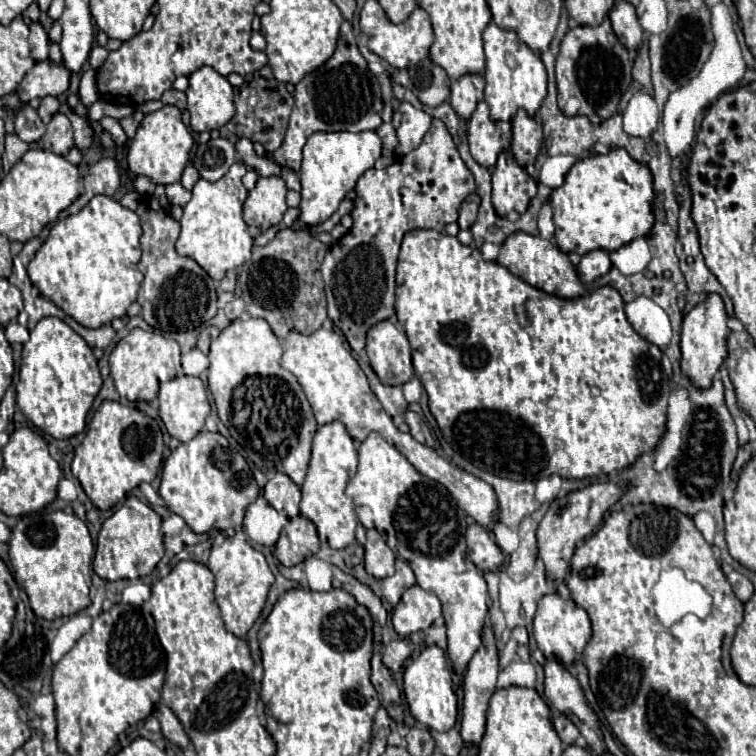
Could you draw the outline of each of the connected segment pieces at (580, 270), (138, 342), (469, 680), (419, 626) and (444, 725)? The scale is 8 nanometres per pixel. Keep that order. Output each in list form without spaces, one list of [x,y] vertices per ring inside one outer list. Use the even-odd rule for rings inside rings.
[[[591,250],[587,252],[579,266],[577,266],[577,274],[581,278],[581,282],[593,282],[595,278],[607,274],[611,270],[611,258],[607,250]]]
[[[135,328],[117,342],[113,352],[109,354],[109,367],[121,398],[127,398],[129,402],[151,402],[157,396],[160,380],[171,380],[182,373],[180,346],[174,339],[159,331]]]
[[[485,626],[483,628],[483,636],[481,636],[483,644],[481,648],[473,654],[473,658],[467,664],[465,670],[465,680],[463,680],[463,690],[465,690],[465,700],[463,700],[463,728],[461,728],[461,736],[465,742],[471,744],[479,744],[481,736],[485,732],[485,712],[489,706],[489,700],[495,692],[495,680],[499,674],[499,656],[497,656],[497,646],[495,646],[495,634],[493,628]]]
[[[415,584],[403,594],[401,602],[393,608],[393,628],[399,636],[407,638],[413,632],[427,630],[439,616],[441,616],[439,598]]]
[[[433,644],[427,646],[417,660],[413,660],[405,668],[403,676],[403,688],[405,688],[405,698],[409,702],[409,710],[415,720],[425,724],[427,728],[433,728],[437,732],[451,730],[457,722],[457,696],[453,692],[453,678],[451,678],[451,668],[447,664],[445,652]]]

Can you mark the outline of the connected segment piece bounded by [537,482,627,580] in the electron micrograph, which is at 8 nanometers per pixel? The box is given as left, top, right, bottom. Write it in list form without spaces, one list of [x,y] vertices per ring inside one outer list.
[[[603,482],[603,484],[591,484],[583,490],[569,492],[563,498],[555,498],[543,516],[539,528],[537,528],[537,556],[545,562],[545,570],[549,576],[565,580],[569,560],[573,558],[573,552],[577,548],[577,542],[591,536],[595,528],[601,524],[603,514],[627,492],[625,484],[615,482]]]

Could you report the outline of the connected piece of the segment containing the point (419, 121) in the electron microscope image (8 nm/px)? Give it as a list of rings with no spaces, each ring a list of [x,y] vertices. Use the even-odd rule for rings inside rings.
[[[401,102],[400,112],[403,115],[399,126],[399,146],[397,146],[397,154],[403,156],[407,152],[411,152],[413,148],[419,146],[419,142],[423,140],[425,132],[431,126],[431,116],[425,114],[423,110],[417,110],[409,102]]]

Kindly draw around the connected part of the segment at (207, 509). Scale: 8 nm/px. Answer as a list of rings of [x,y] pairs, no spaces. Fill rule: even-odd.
[[[203,430],[191,442],[179,444],[165,460],[159,494],[171,512],[179,514],[193,532],[201,534],[241,526],[247,504],[259,496],[259,486],[249,464],[239,452],[229,448],[227,438],[219,432],[211,434]]]

